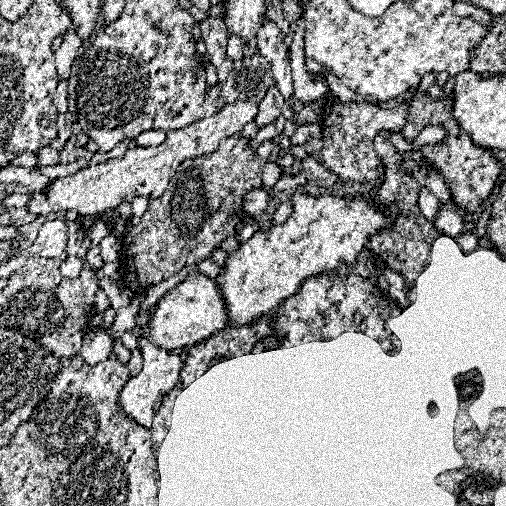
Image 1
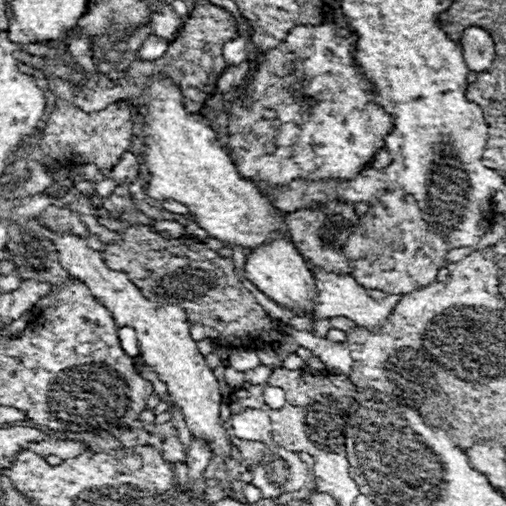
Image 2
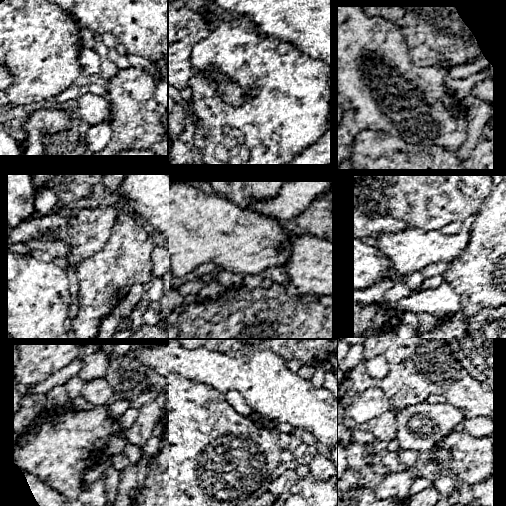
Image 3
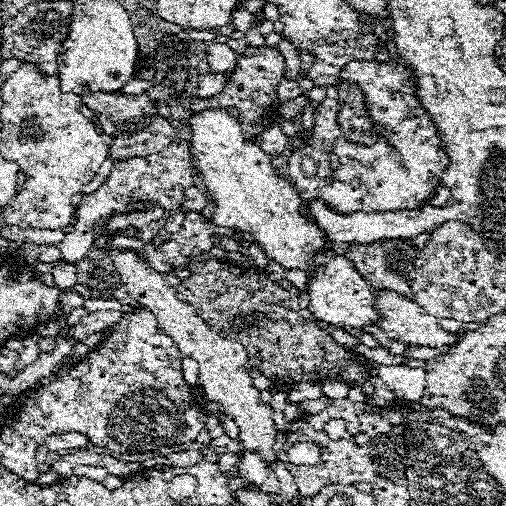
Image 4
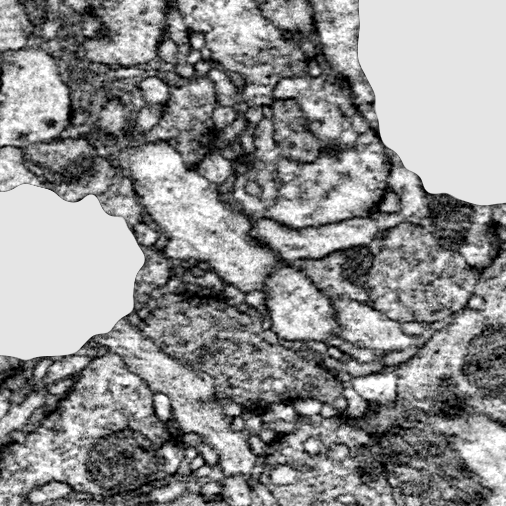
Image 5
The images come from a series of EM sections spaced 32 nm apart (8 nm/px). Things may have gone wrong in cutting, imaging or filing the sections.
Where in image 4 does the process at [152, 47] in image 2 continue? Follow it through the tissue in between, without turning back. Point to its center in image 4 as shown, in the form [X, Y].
[213, 83]

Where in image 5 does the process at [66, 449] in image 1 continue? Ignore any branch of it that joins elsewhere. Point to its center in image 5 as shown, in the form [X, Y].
[502, 361]

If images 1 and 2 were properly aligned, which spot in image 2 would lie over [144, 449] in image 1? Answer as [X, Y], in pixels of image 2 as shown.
[421, 297]

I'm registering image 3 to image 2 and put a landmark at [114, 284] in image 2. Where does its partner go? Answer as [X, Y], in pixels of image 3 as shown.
[199, 360]

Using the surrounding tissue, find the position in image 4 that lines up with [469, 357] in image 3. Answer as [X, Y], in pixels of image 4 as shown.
[419, 471]

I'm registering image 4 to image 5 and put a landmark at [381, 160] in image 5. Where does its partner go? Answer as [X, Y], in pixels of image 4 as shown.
[438, 155]

